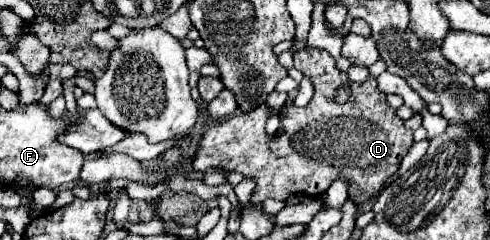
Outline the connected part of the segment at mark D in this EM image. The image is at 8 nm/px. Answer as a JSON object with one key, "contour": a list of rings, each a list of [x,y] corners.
{"contour":[[[305,48],[295,54],[295,68],[301,70],[315,86],[313,100],[303,108],[283,106],[279,110],[283,134],[269,136],[265,122],[269,106],[255,108],[249,114],[235,112],[221,124],[211,124],[199,142],[193,168],[207,172],[221,166],[237,170],[243,176],[257,180],[255,204],[263,204],[267,198],[285,200],[293,194],[305,194],[309,198],[321,196],[337,178],[347,180],[349,196],[355,204],[365,202],[399,168],[401,158],[413,144],[413,132],[405,128],[405,122],[387,104],[385,92],[379,90],[377,78],[369,76],[363,84],[353,84],[353,92],[347,104],[335,104],[333,92],[347,82],[347,74],[337,70],[335,58],[319,48]]]}

